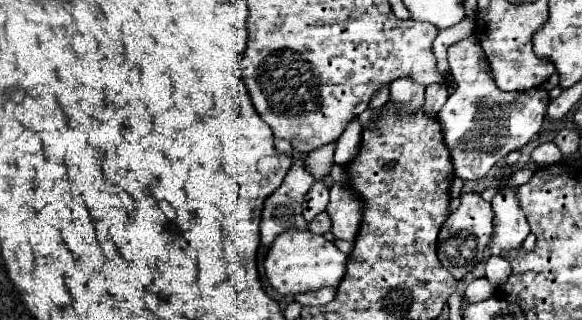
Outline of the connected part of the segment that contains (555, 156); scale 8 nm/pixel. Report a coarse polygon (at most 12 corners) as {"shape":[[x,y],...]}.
{"shape":[[543,143],[531,157],[539,165],[559,163],[563,159],[555,143]]}

